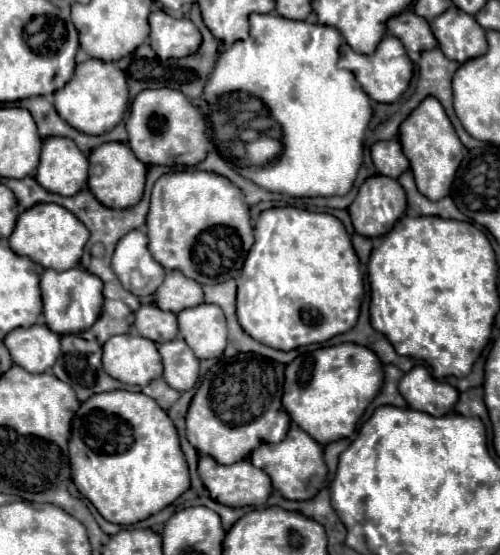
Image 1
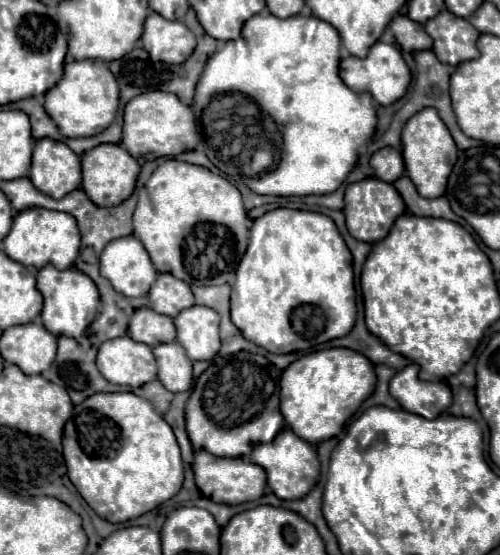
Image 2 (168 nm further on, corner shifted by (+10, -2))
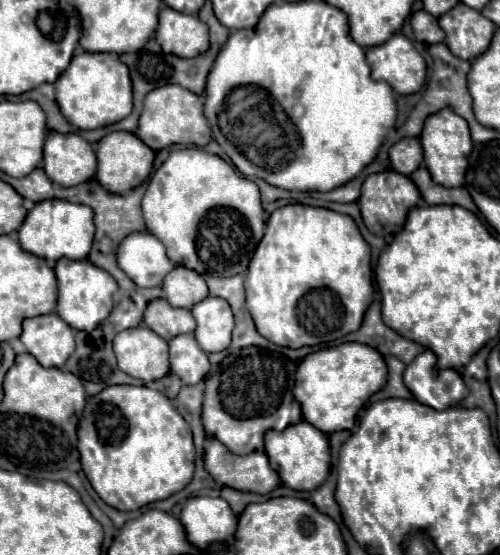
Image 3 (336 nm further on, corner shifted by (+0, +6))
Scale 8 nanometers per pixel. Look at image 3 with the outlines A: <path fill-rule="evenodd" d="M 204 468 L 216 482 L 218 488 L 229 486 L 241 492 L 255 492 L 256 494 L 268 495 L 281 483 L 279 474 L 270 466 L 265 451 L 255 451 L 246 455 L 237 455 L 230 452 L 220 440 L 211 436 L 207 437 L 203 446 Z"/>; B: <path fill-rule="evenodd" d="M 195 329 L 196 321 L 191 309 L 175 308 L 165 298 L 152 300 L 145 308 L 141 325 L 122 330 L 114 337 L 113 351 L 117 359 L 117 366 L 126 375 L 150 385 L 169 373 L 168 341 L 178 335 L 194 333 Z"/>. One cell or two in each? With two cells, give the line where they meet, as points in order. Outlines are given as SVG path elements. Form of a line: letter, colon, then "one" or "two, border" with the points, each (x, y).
A: one
B: two, border (142, 324), (151, 328), (167, 341)

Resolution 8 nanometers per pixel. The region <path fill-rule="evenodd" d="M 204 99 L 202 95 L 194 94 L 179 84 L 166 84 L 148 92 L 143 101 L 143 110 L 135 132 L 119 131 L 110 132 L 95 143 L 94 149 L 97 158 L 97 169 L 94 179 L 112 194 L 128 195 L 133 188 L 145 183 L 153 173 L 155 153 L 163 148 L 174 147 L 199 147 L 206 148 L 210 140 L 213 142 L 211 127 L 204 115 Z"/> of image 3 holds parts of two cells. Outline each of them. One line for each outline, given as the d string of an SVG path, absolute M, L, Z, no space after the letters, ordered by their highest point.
M169 83L155 88L144 97L143 110L139 117L140 120L138 121L138 129L133 132L133 134L136 134L137 138L142 140L147 148L154 150L154 153L163 150L163 148L174 148L178 146L206 148L208 146L204 144L208 144L210 140L213 142L214 137L208 120L203 112L204 101L202 95L194 94L179 84Z
M110 132L95 143L97 169L94 179L112 194L128 195L133 188L145 183L153 173L154 150L147 148L133 132Z

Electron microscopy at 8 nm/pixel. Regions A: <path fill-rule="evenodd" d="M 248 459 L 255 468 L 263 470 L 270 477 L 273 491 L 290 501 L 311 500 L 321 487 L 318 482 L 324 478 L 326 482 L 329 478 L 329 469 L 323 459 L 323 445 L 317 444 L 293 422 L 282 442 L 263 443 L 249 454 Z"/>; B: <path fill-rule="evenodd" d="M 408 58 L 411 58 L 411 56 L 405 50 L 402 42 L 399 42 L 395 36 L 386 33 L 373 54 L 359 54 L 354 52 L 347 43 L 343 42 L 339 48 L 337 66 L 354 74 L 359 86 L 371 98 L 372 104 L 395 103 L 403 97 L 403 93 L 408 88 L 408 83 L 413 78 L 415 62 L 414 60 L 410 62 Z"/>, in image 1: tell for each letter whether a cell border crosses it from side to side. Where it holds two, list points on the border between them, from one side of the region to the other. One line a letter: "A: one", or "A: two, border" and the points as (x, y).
A: one
B: one

